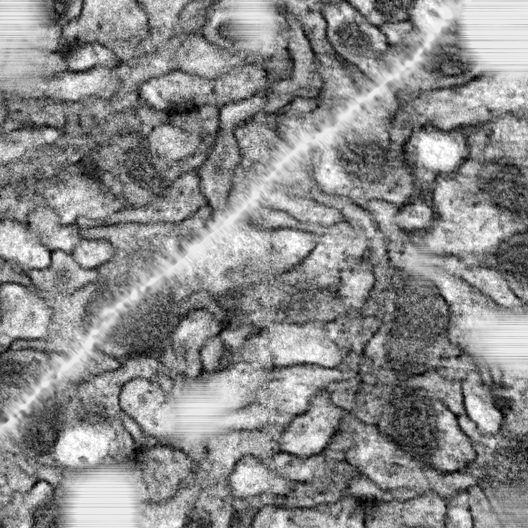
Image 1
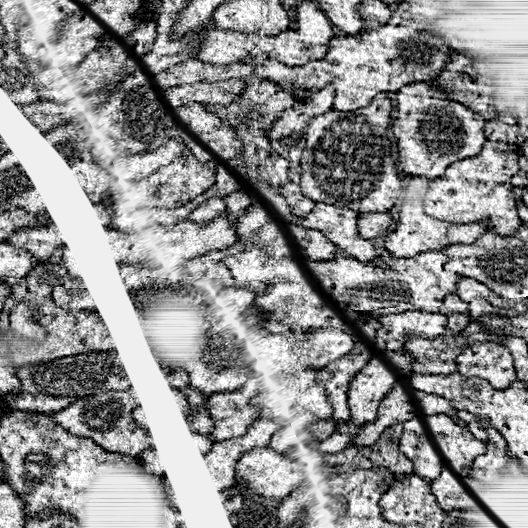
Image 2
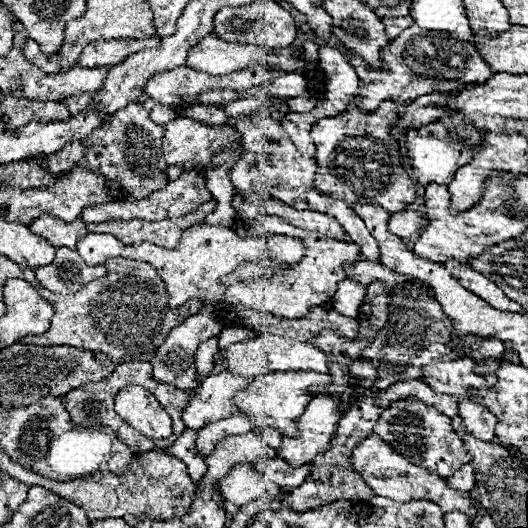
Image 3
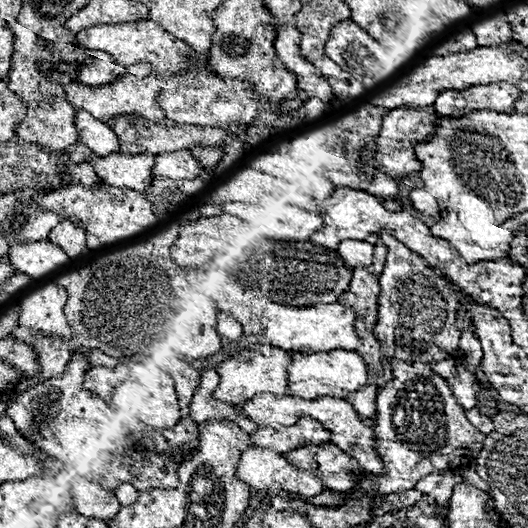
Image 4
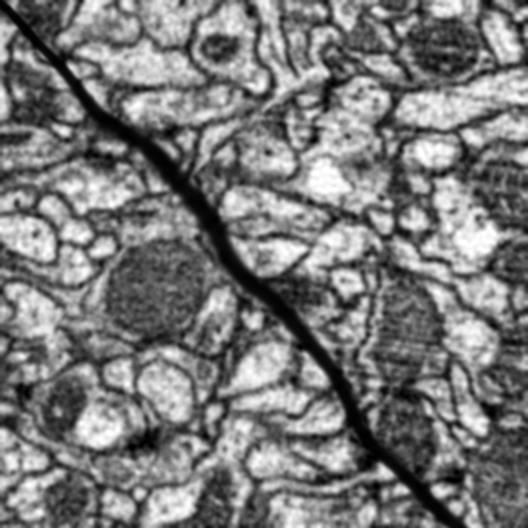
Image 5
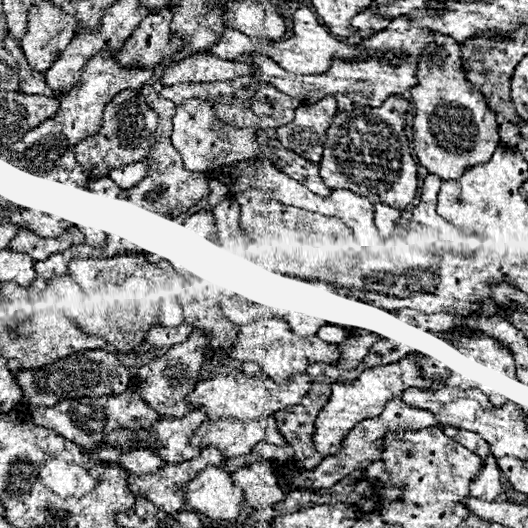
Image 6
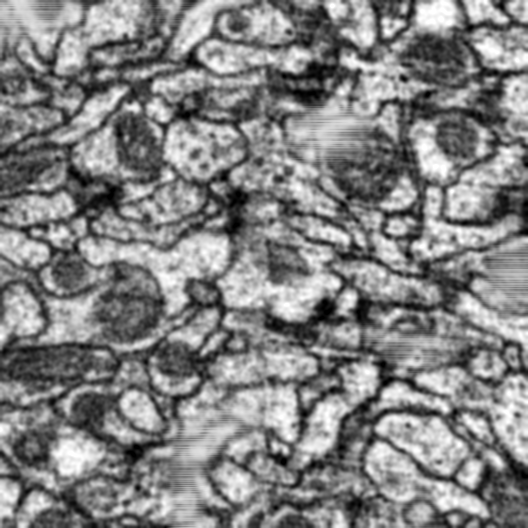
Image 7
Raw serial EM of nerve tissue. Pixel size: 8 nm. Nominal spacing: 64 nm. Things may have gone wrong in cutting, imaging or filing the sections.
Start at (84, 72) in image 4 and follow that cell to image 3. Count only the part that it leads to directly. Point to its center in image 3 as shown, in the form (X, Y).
(100, 53)

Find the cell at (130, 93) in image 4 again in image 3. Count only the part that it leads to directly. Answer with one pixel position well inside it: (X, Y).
(14, 75)

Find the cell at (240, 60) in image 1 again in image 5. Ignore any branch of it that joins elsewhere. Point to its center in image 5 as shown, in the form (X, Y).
(143, 63)

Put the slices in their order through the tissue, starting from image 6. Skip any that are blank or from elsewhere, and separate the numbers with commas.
6, 2, 7, 3, 1, 5, 4

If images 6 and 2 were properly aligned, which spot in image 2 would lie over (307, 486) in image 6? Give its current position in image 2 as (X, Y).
(344, 447)

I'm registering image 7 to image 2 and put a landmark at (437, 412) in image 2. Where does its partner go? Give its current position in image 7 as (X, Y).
(429, 415)

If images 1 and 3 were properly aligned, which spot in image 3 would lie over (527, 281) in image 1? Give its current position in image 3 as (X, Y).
(522, 286)

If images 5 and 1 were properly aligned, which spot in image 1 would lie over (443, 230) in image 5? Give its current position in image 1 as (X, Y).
(449, 225)

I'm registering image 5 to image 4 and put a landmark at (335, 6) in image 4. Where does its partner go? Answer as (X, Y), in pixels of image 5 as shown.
(318, 14)

